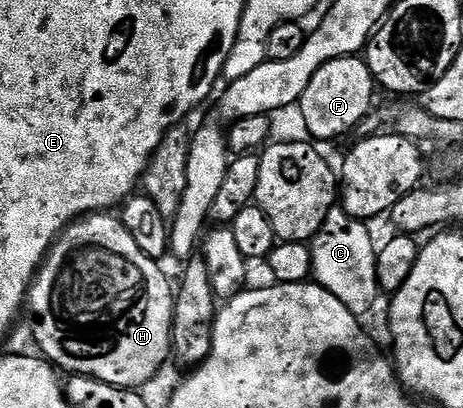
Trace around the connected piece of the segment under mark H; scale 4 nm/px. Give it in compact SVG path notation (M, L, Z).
M110 212L89 213L77 221L71 222L62 233L55 239L54 245L47 251L47 256L43 259L43 264L39 266L39 272L31 280L31 288L27 290L27 300L25 302L25 313L31 316L31 333L35 336L35 341L39 344L38 352L46 360L60 370L68 369L66 372L80 377L92 377L101 383L116 385L119 389L138 390L139 385L147 385L159 373L159 368L166 361L169 361L171 352L171 324L175 314L175 293L173 285L167 282L165 274L159 270L160 262L156 258L145 255L141 247L137 247L137 242L133 240L133 235L125 231L122 220Z

